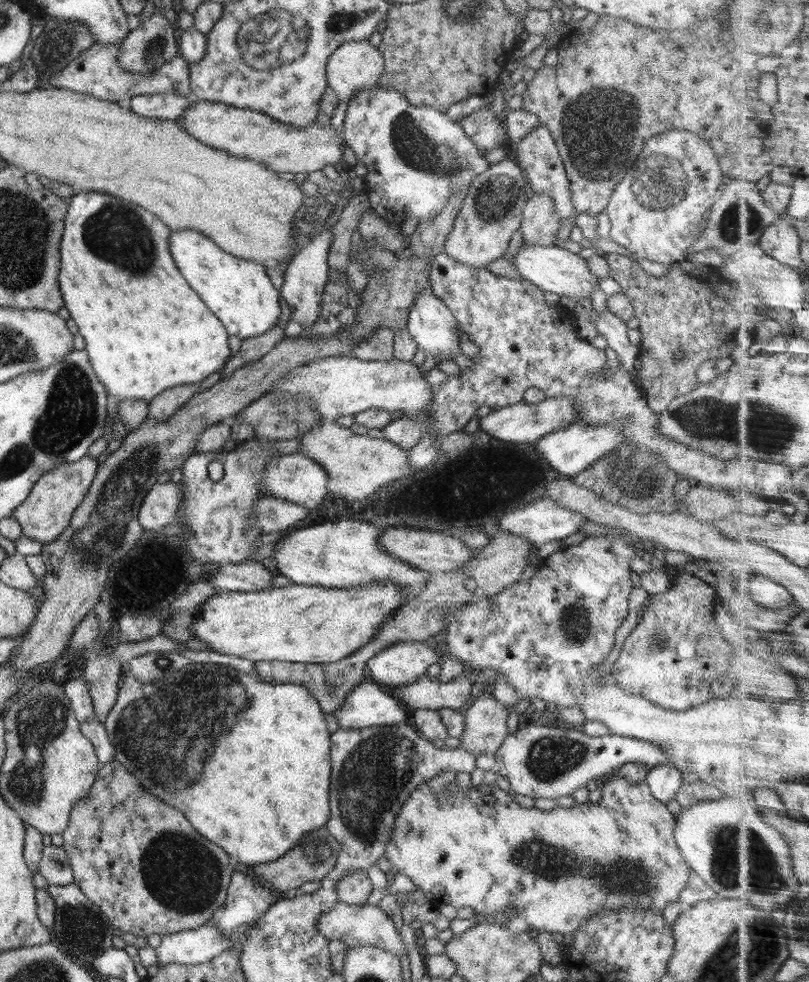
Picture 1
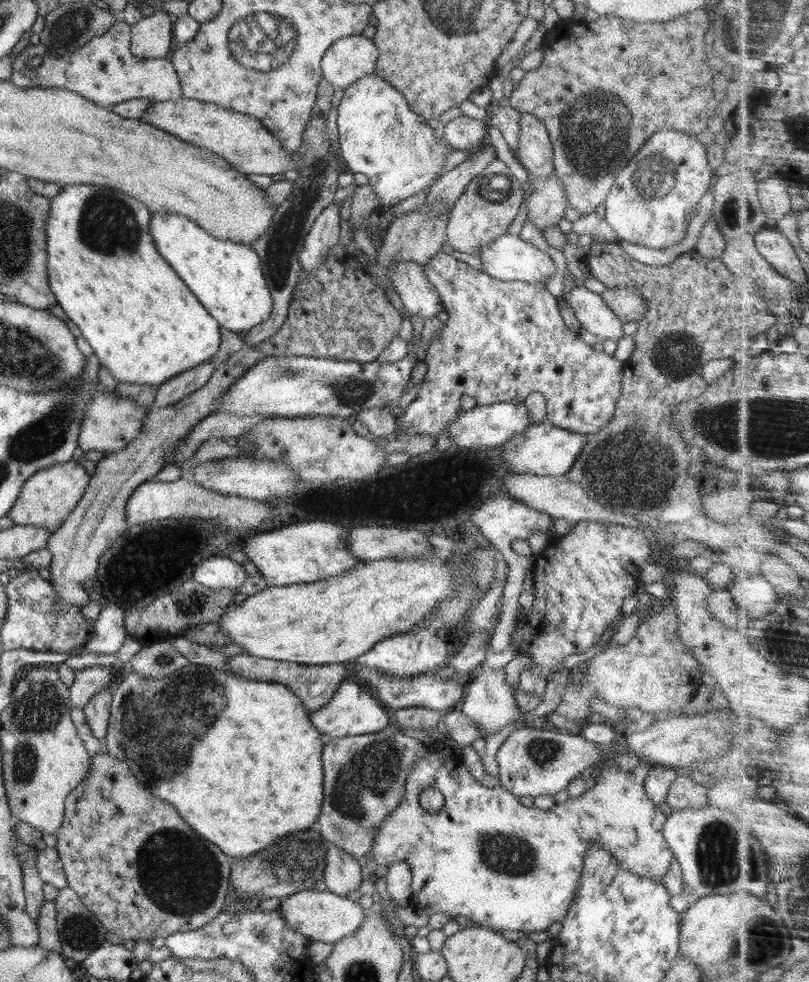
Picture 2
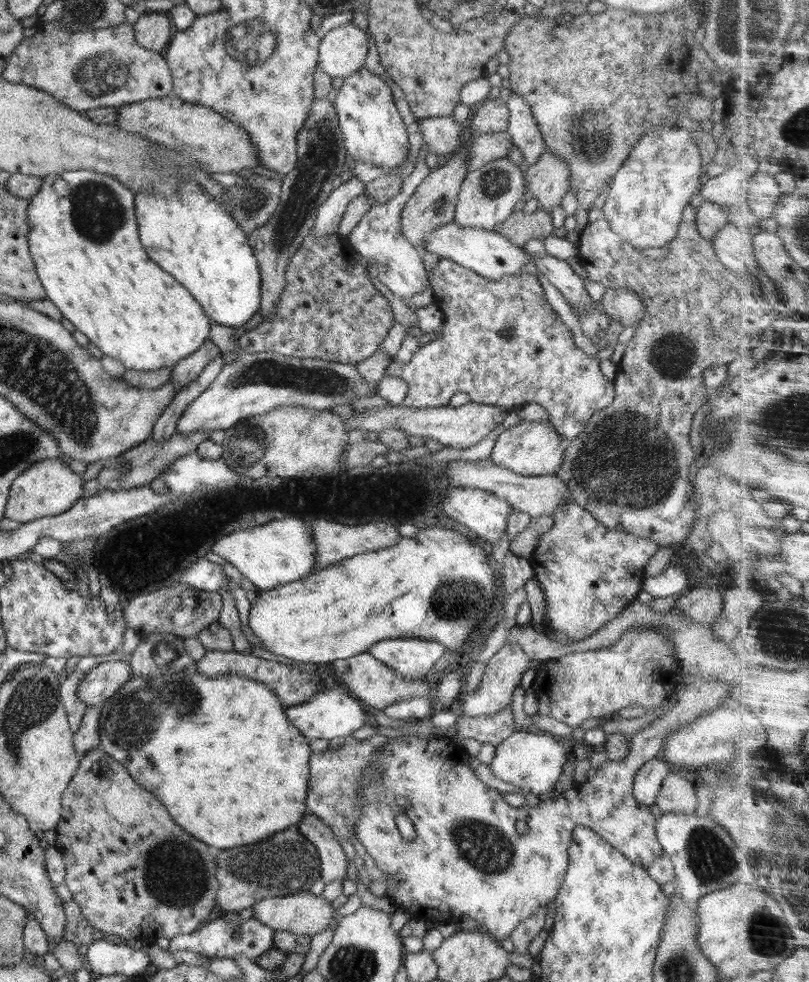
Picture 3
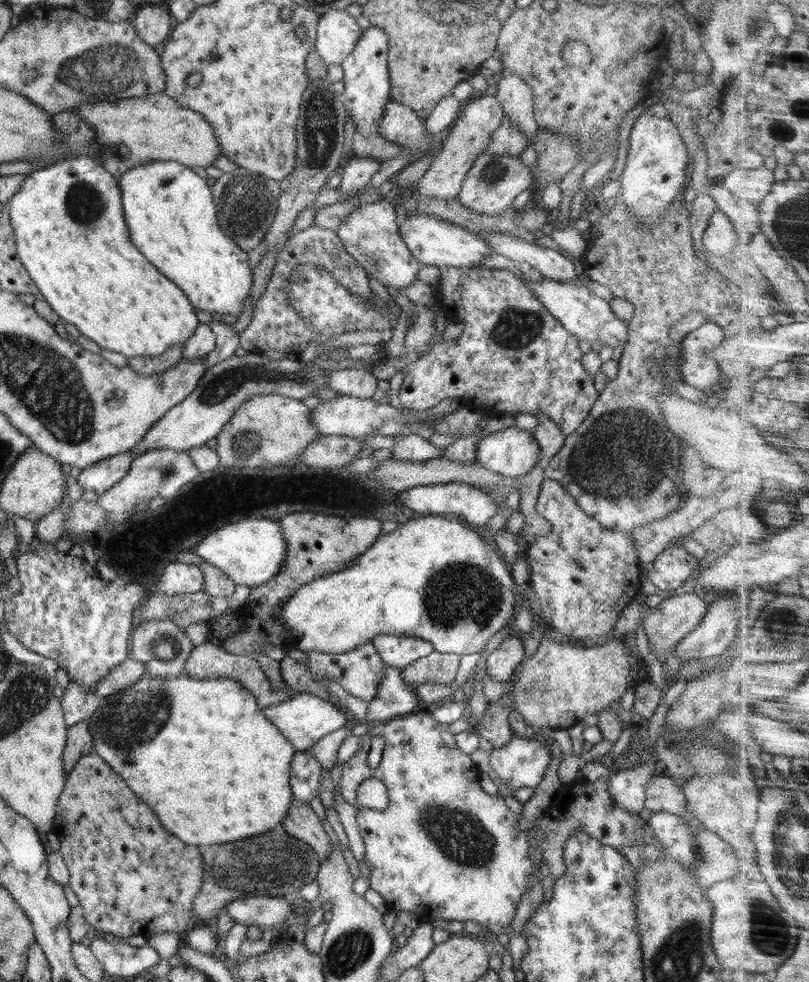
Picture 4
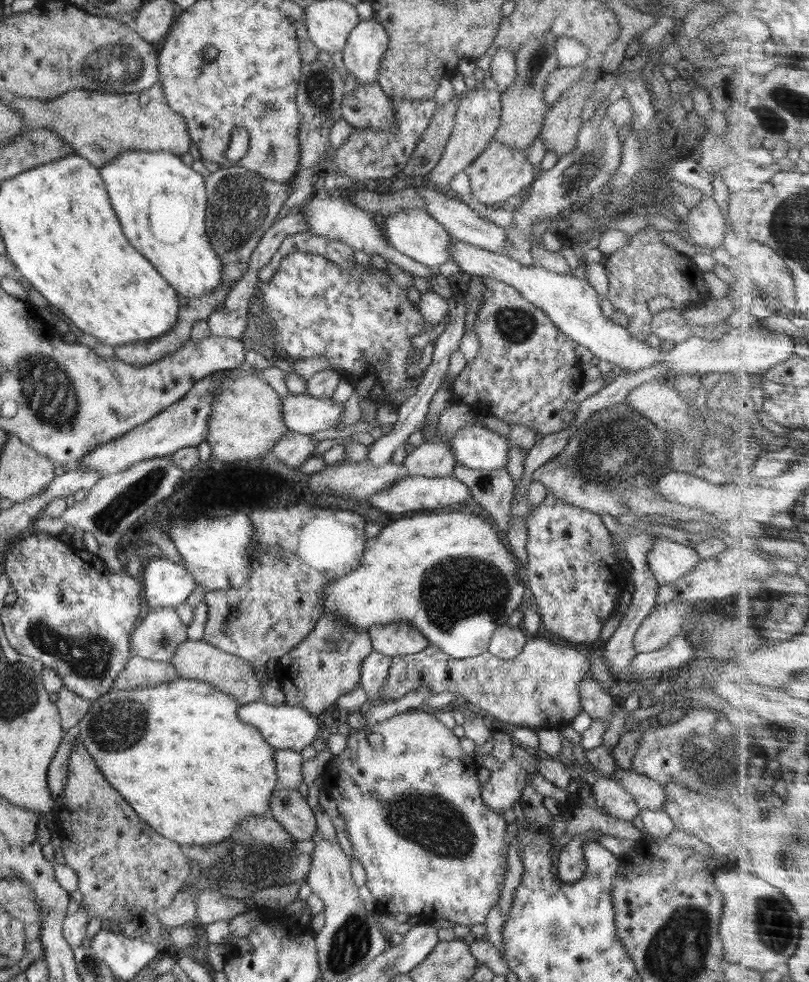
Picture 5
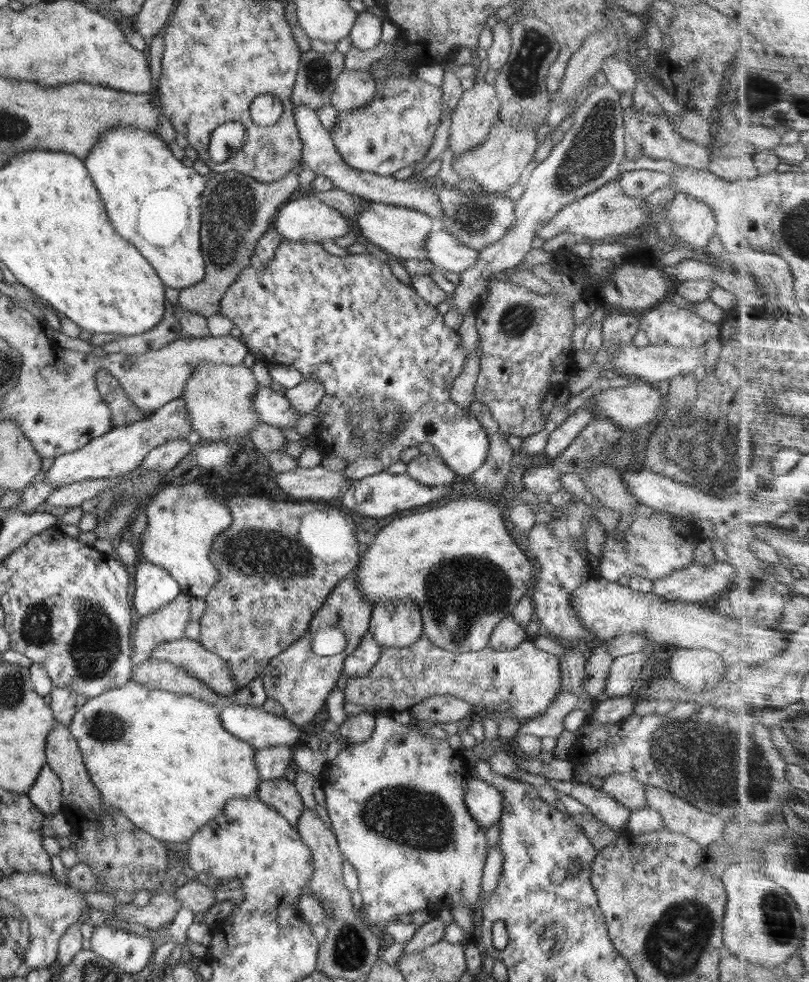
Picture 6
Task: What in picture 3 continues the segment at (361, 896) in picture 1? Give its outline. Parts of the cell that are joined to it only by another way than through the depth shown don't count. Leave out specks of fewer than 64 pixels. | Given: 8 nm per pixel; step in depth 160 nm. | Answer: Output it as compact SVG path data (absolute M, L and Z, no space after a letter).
M308 811L298 824L297 831L316 848L321 861L321 879L325 884L334 880L343 882L346 878L348 861L333 830Z

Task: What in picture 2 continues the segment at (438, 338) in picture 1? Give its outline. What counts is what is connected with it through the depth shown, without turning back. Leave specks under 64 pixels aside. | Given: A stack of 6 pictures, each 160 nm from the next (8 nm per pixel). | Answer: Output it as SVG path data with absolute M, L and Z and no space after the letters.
M398 261L389 270L393 289L402 299L405 310L426 320L438 319L444 312L443 303L435 286L427 279L424 266L412 261Z

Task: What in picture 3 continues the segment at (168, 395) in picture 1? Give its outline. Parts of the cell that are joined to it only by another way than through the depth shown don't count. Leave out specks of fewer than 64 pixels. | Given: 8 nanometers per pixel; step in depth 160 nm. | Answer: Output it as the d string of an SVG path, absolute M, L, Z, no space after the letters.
M209 339L196 349L196 352L180 360L171 368L171 378L177 389L180 390L184 385L192 382L204 368L220 356L221 350Z

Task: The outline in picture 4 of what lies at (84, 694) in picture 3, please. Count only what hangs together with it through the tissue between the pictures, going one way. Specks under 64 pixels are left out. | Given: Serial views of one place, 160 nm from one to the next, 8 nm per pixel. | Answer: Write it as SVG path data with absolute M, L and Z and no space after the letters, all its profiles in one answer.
M129 656L123 663L116 665L90 692L103 699L138 682L145 675L144 663Z

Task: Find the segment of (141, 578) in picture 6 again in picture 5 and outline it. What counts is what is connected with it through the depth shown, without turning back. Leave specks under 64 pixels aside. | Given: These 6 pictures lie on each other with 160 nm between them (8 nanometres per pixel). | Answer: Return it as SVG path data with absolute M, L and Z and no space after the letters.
M166 558L150 560L143 570L144 598L149 608L172 607L187 602L197 587L192 575L181 563Z

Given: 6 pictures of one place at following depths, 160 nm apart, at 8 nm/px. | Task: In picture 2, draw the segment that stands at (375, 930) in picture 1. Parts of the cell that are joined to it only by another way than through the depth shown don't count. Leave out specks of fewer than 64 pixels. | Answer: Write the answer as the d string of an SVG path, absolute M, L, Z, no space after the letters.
M316 888L284 897L281 899L278 910L282 913L286 925L293 928L294 932L303 934L308 940L331 943L354 934L354 931L357 931L362 926L364 918L369 913L363 906L348 899L348 897L343 897L330 891L317 891Z

